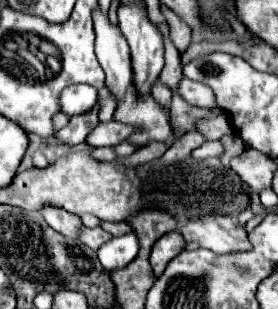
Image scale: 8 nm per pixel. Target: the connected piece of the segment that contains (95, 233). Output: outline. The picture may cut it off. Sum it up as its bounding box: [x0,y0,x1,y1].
[80,228,112,250]

